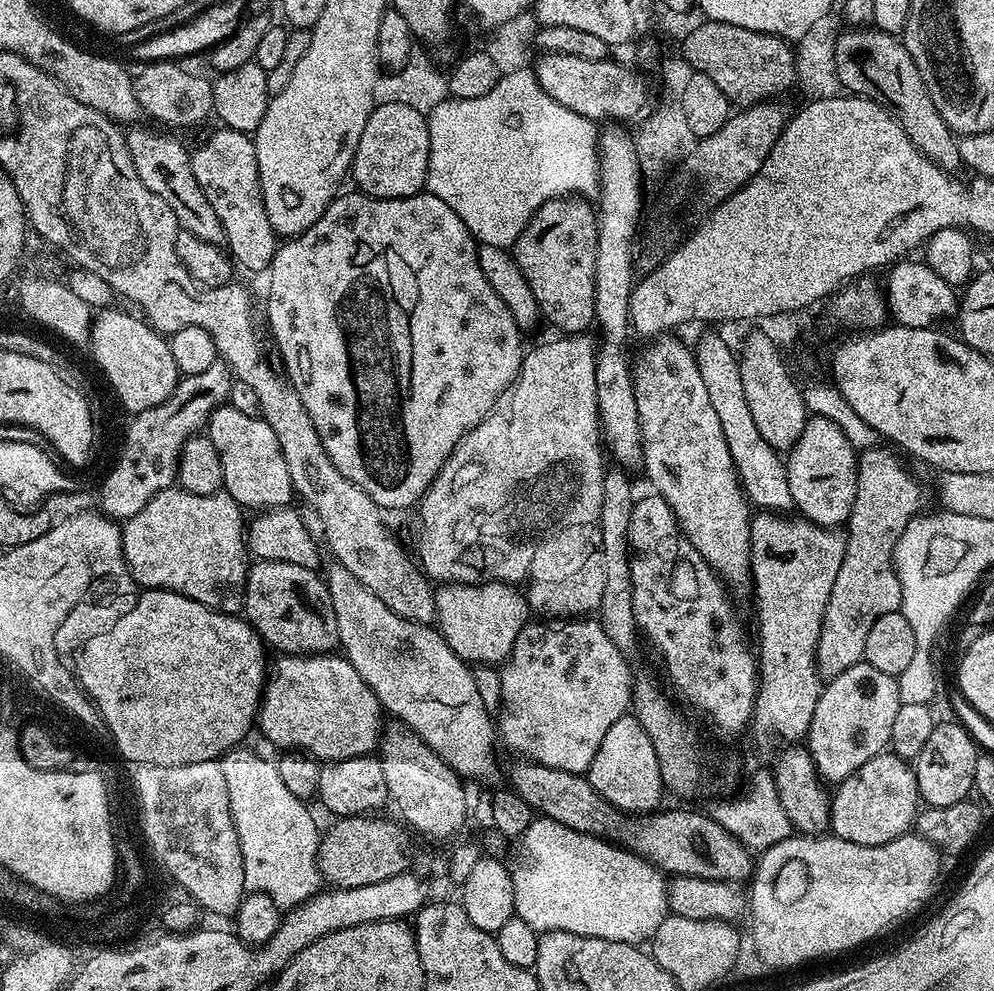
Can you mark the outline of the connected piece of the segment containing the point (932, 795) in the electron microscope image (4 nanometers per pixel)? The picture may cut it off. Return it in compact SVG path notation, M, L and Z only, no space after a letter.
M955 719L937 722L926 746L922 746L922 754L914 761L916 785L920 791L920 799L929 808L934 806L954 806L954 802L969 799L973 791L974 762L978 755L978 745L971 734L957 724Z

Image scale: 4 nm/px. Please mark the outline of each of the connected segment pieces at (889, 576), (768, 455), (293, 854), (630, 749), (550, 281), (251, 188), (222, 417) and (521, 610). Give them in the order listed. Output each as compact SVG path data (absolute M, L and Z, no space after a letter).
M881 446L867 448L859 453L856 461L854 506L848 516L844 537L846 558L842 558L842 570L838 570L838 578L834 578L834 590L830 590L830 598L826 602L826 610L820 623L820 641L816 647L816 663L821 677L824 678L842 674L842 670L850 670L850 666L861 663L866 650L866 634L870 634L870 626L874 626L874 622L878 622L882 614L900 611L902 586L898 582L892 555L898 538L902 538L902 530L906 530L906 526L915 516L921 515L920 503L924 500L924 492L920 489L919 482L908 473L907 466L899 460L901 457L895 451L884 448Z
M708 332L694 344L694 355L698 374L702 374L702 382L706 385L706 394L710 394L710 402L718 414L718 422L722 422L726 447L730 450L736 477L748 497L749 505L756 510L787 513L793 507L788 470L781 453L772 448L766 438L762 438L758 425L754 423L754 414L750 414L746 393L742 390L742 374L737 353L734 348L732 352L731 346L718 333Z
M237 746L231 752L219 757L222 774L226 777L226 794L230 794L230 814L234 818L234 830L238 834L238 846L242 850L244 887L248 892L264 892L281 910L299 908L308 903L322 888L322 877L316 865L320 845L321 829L316 829L309 805L294 798L282 783L275 763L263 760L256 752L247 752L244 746Z
M625 714L610 726L586 775L596 793L625 814L651 814L661 807L660 799L666 796L654 742L650 742L650 734L642 730L642 722L635 714Z
M579 195L558 196L555 200L546 202L530 218L530 222L518 234L510 251L518 262L518 270L522 270L522 278L530 282L530 290L534 290L534 298L538 298L541 317L549 320L556 328L561 328L564 334L580 334L588 327L593 327L595 321L595 254L596 239L599 226L597 224L597 209L592 208L587 199Z
M232 128L217 129L205 138L204 144L191 149L194 178L202 186L202 194L206 194L206 202L214 206L218 222L222 222L224 244L231 259L248 272L267 273L278 247L278 237L270 226L270 218L266 218L253 137Z
M221 406L212 411L206 425L206 435L214 442L224 475L223 491L229 492L245 509L267 510L283 508L294 500L290 470L282 458L282 446L268 423L260 416L242 414L231 406Z
M445 583L434 592L436 624L441 636L469 665L500 666L508 659L510 650L525 624L529 623L528 602L519 587L510 584Z

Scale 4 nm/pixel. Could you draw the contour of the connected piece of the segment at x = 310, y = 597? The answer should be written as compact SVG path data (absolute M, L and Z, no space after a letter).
M256 560L248 569L247 582L244 583L244 603L242 612L245 619L253 629L261 636L261 639L272 649L276 648L282 654L287 655L321 655L331 653L338 645L337 638L337 618L334 617L333 603L330 602L330 594L327 586L327 581L315 569L304 566L297 566L294 563L278 562L277 560Z

